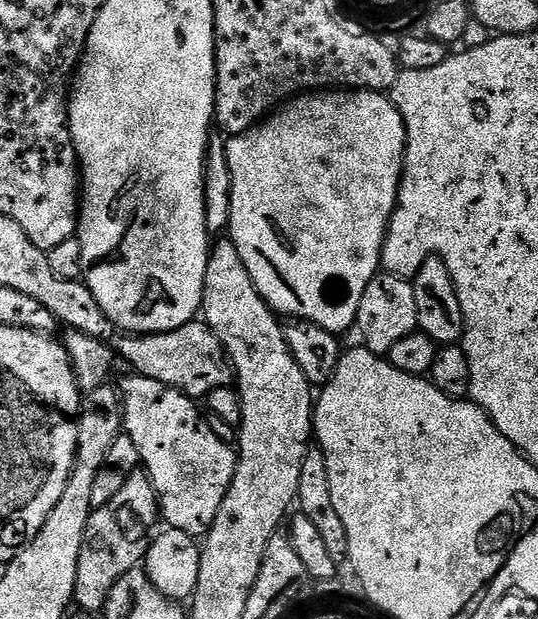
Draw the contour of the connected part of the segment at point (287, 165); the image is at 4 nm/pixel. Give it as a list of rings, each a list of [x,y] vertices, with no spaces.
[[[328,88],[322,92],[307,92],[292,97],[280,105],[273,115],[243,134],[232,135],[227,141],[226,158],[233,188],[230,200],[230,224],[227,232],[246,271],[267,305],[276,315],[291,314],[292,319],[312,322],[329,333],[339,336],[342,330],[355,326],[355,317],[361,308],[361,296],[365,288],[380,273],[383,260],[383,241],[389,232],[391,217],[399,204],[399,182],[403,178],[403,153],[407,151],[407,133],[401,112],[391,103],[386,93],[378,90],[348,90]]]

